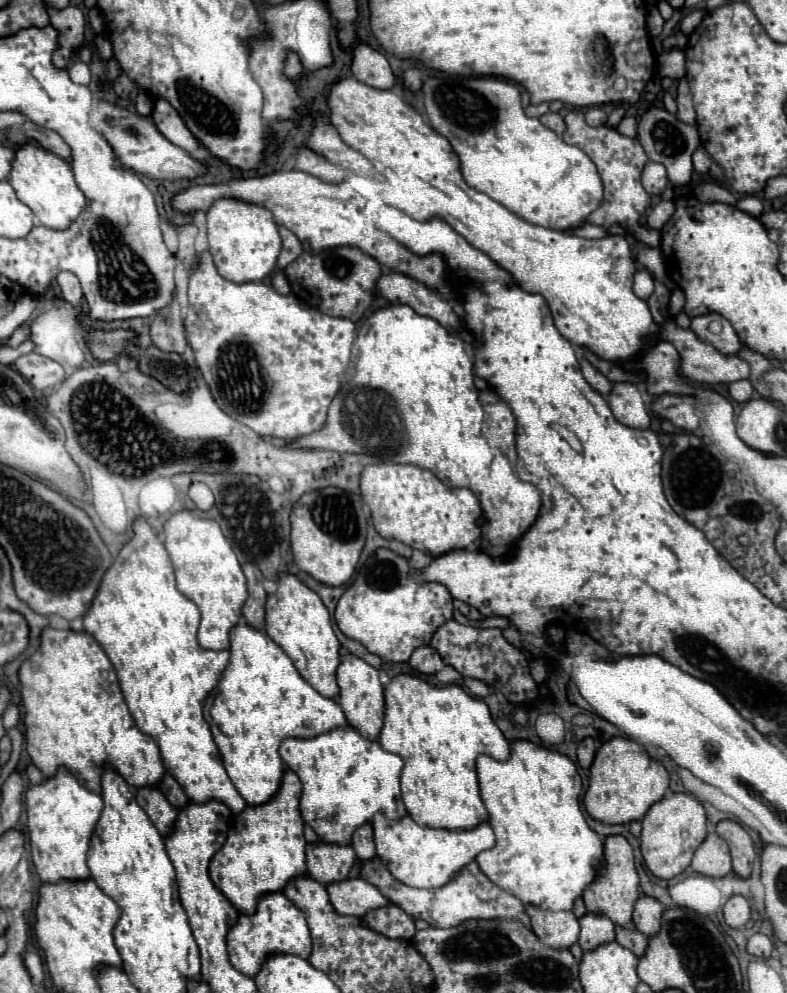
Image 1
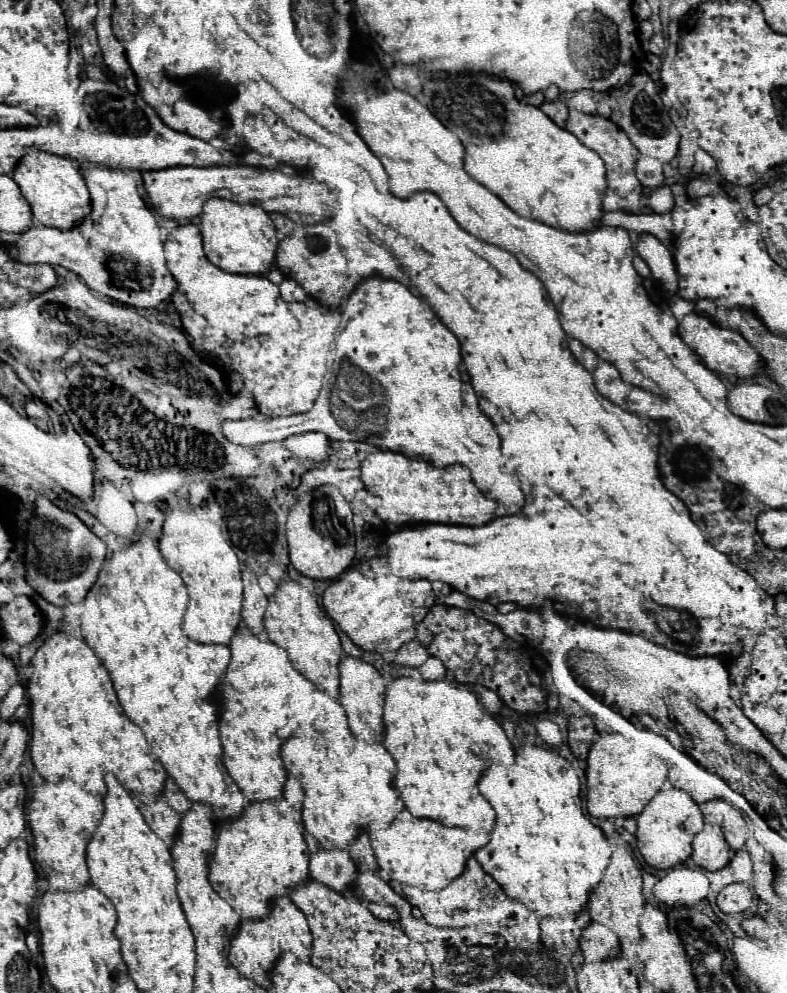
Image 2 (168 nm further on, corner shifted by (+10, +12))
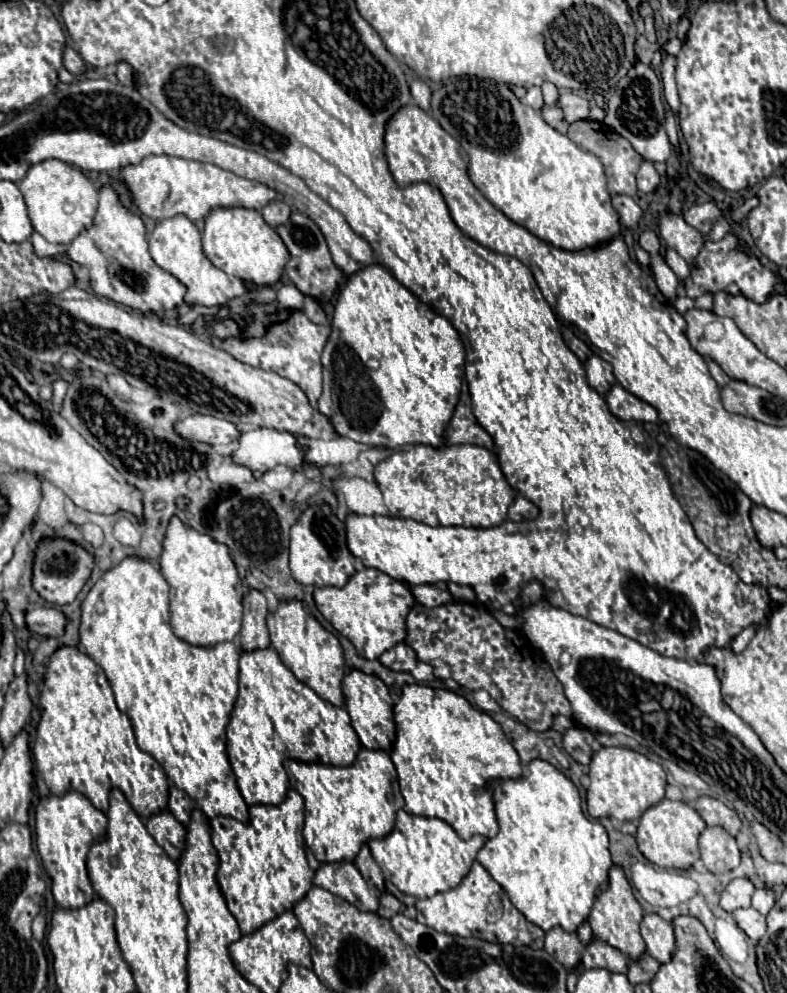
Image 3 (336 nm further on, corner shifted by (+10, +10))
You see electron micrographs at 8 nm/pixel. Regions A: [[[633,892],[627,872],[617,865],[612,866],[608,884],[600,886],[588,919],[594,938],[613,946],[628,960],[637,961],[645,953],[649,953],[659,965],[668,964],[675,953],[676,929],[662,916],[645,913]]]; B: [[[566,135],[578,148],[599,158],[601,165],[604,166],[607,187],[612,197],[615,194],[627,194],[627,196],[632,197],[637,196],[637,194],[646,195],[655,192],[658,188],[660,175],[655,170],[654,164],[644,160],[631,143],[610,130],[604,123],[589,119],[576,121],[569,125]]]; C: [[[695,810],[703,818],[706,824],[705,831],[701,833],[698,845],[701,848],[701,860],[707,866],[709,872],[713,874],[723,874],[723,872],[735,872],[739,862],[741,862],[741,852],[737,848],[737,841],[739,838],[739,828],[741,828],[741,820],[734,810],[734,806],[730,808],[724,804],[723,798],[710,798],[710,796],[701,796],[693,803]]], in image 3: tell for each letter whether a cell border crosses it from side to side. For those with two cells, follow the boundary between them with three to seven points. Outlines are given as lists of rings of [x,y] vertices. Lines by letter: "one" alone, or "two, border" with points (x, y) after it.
A: two, border (646, 913), (639, 926), (646, 952)
B: two, border (644, 160), (635, 175), (635, 184), (639, 193)
C: two, border (706, 827), (720, 825), (737, 838)

